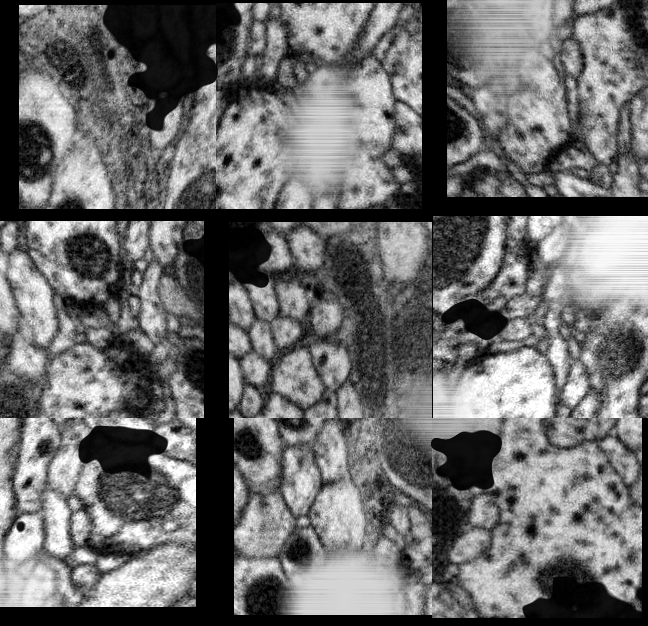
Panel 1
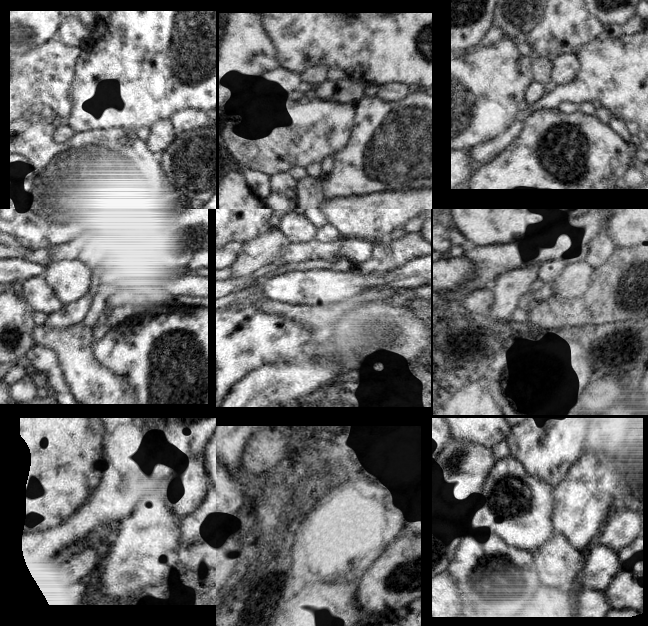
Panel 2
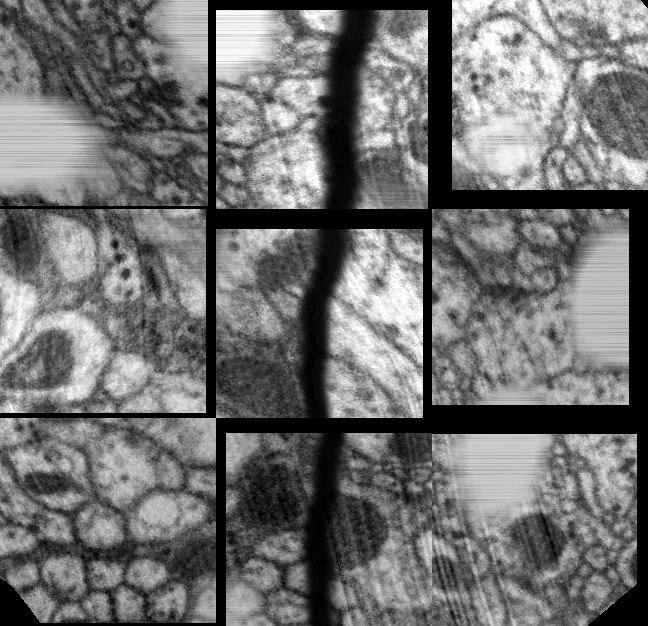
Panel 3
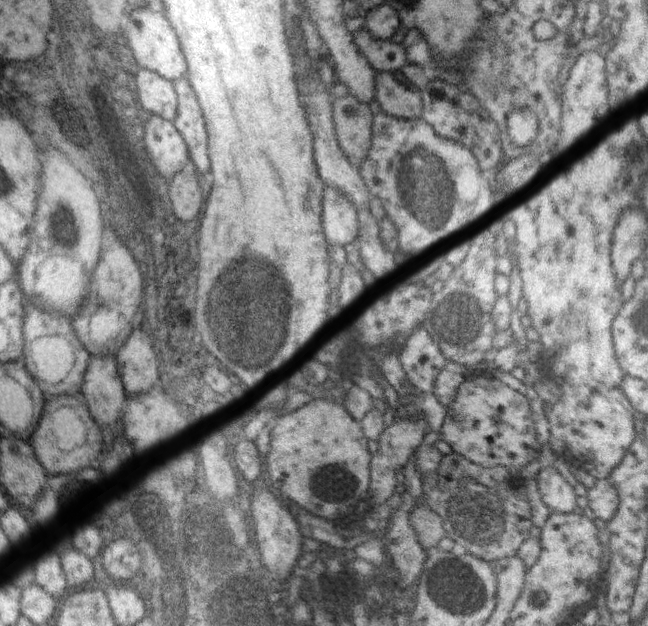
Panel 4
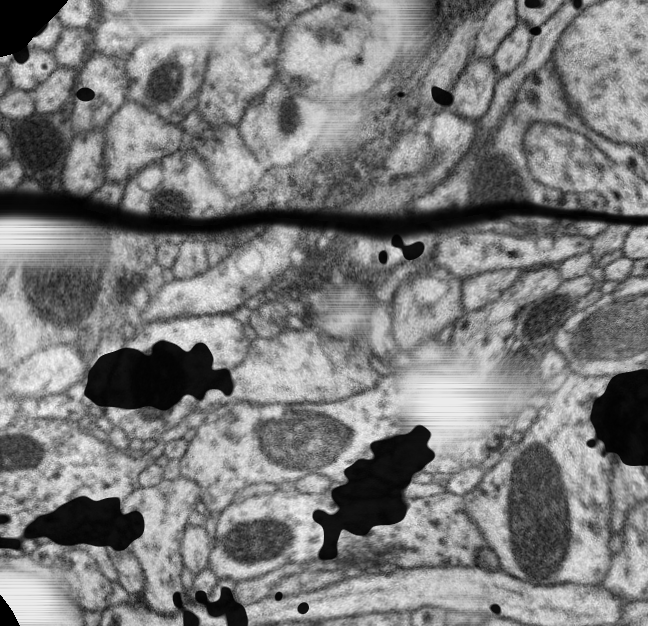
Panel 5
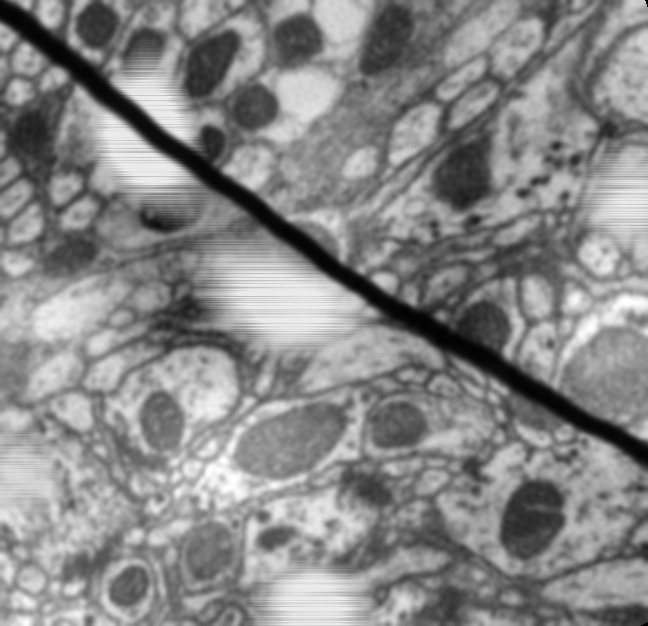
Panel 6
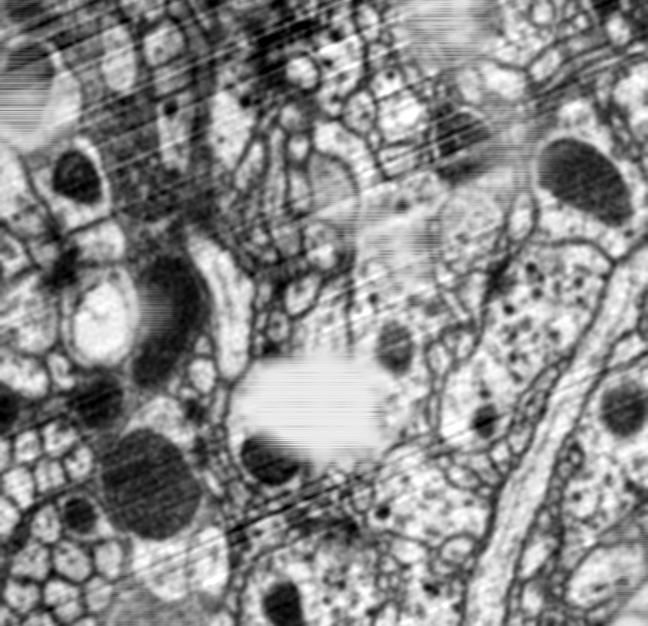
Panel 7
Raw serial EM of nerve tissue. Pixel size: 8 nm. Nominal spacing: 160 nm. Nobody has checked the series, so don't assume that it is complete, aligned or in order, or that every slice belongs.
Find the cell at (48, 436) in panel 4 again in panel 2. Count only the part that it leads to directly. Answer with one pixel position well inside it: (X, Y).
(520, 510)

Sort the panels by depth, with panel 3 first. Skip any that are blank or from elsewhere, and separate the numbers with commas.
3, 7, 5, 2, 6, 1, 4

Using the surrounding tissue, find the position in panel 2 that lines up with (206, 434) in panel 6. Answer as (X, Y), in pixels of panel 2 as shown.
(511, 134)

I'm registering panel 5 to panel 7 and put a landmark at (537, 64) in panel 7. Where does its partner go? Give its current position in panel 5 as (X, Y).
(595, 386)

